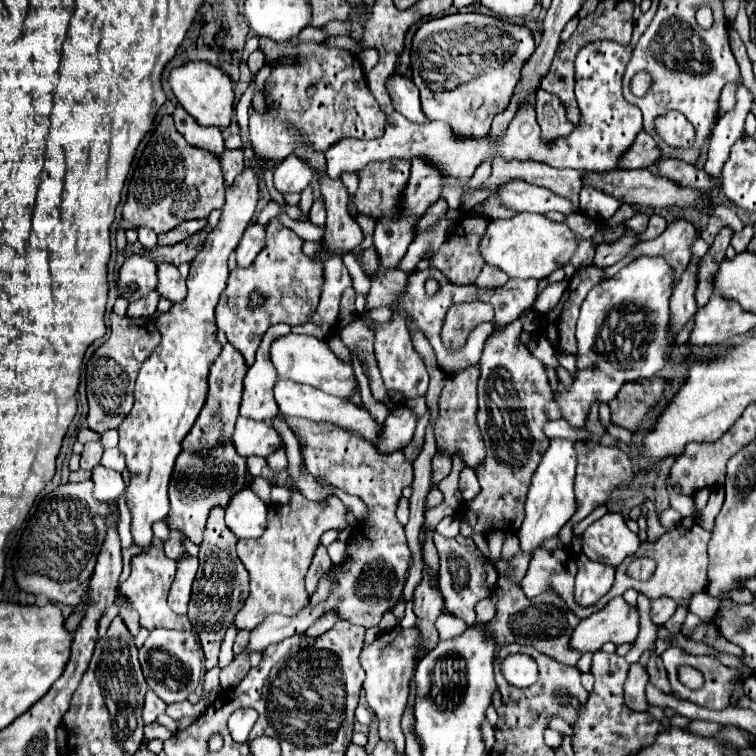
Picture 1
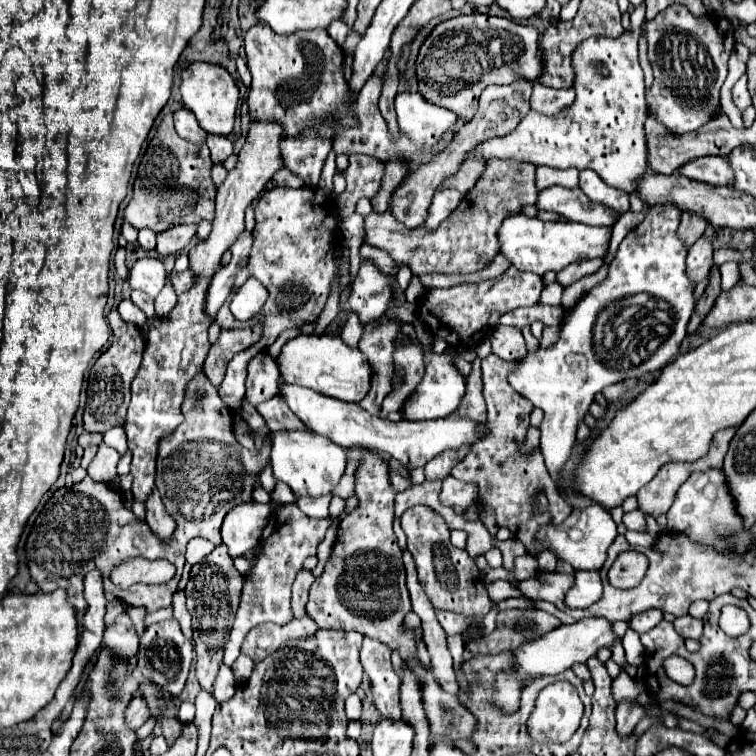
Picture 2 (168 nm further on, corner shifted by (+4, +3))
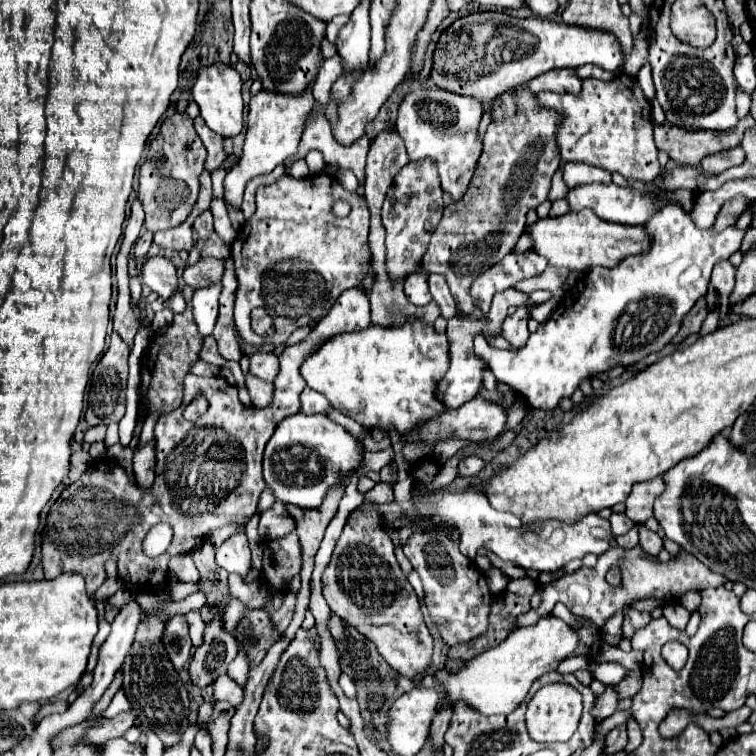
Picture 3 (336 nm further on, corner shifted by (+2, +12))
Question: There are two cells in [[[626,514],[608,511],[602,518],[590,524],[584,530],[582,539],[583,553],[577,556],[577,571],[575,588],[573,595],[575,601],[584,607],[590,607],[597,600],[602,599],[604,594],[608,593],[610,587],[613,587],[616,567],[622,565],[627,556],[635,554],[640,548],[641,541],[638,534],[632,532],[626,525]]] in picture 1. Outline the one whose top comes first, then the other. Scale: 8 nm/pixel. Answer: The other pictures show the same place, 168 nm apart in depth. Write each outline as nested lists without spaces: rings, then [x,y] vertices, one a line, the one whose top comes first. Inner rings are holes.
[[[608,511],[602,518],[584,530],[583,554],[591,560],[598,560],[612,567],[624,563],[627,556],[640,548],[638,534],[626,525],[626,514]]]
[[[583,553],[576,556],[578,573],[573,595],[579,604],[590,607],[613,587],[617,575],[616,567],[591,560]]]

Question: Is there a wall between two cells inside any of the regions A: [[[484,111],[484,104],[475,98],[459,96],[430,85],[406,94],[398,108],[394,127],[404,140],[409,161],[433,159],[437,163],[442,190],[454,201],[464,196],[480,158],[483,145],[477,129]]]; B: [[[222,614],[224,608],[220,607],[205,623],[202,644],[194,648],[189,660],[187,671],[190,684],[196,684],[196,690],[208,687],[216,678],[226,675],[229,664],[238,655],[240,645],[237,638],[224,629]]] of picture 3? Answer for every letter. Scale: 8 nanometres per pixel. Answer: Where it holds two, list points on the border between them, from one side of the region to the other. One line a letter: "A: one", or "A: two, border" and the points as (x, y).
A: one
B: one

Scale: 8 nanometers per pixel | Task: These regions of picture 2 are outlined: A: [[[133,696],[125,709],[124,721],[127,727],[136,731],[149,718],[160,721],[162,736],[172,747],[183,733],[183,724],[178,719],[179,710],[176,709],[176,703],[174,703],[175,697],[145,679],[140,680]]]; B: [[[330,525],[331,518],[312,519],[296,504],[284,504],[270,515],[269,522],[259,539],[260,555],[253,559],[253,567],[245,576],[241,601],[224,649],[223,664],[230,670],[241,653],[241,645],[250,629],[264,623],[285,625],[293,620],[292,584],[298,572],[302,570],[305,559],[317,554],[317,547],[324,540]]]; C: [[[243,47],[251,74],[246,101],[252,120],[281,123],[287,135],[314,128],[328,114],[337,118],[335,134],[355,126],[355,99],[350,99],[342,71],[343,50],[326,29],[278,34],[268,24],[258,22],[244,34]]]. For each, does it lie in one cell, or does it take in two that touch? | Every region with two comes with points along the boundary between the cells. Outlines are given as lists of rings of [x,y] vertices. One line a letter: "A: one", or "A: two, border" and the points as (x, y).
A: two, border (134, 697), (139, 695), (142, 698), (149, 717)
B: one
C: one

